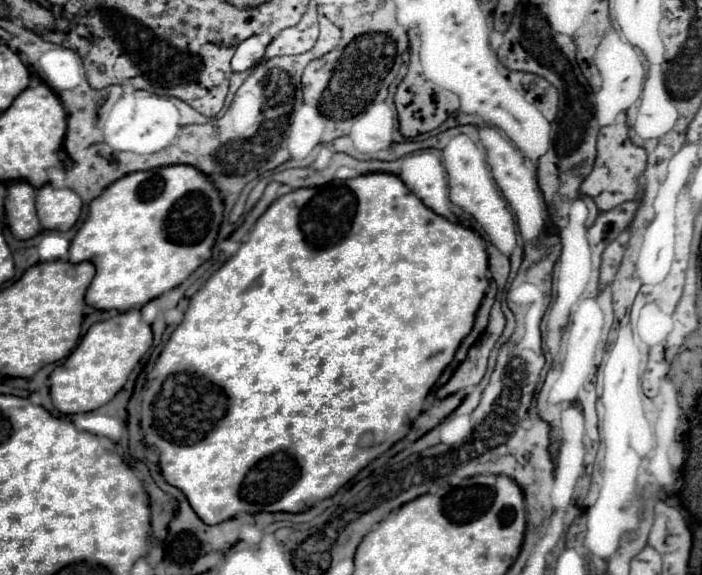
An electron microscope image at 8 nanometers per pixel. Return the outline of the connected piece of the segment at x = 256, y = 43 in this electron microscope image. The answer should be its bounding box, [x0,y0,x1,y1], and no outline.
[232,35,266,71]

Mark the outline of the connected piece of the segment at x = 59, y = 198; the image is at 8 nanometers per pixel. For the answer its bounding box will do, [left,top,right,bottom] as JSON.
[36,185,82,231]

